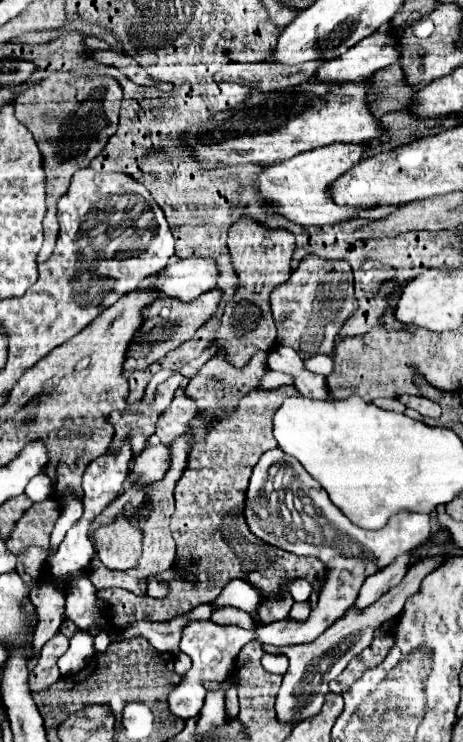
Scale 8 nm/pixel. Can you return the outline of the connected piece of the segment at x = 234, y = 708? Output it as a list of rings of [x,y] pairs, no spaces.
[[[232,685],[230,689],[226,691],[225,706],[229,718],[235,718],[238,715],[239,701],[237,697],[237,687],[235,685]]]

